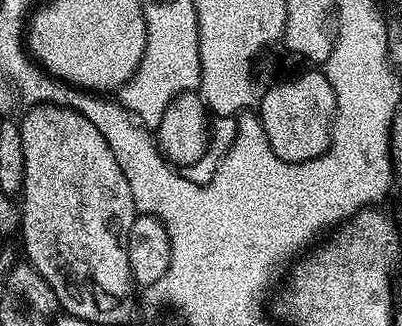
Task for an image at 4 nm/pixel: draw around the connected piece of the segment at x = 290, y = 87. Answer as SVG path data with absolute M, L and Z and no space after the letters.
M310 68L294 78L283 79L262 99L258 119L276 158L288 163L301 163L326 152L332 141L333 118L336 117L336 95L329 77Z

